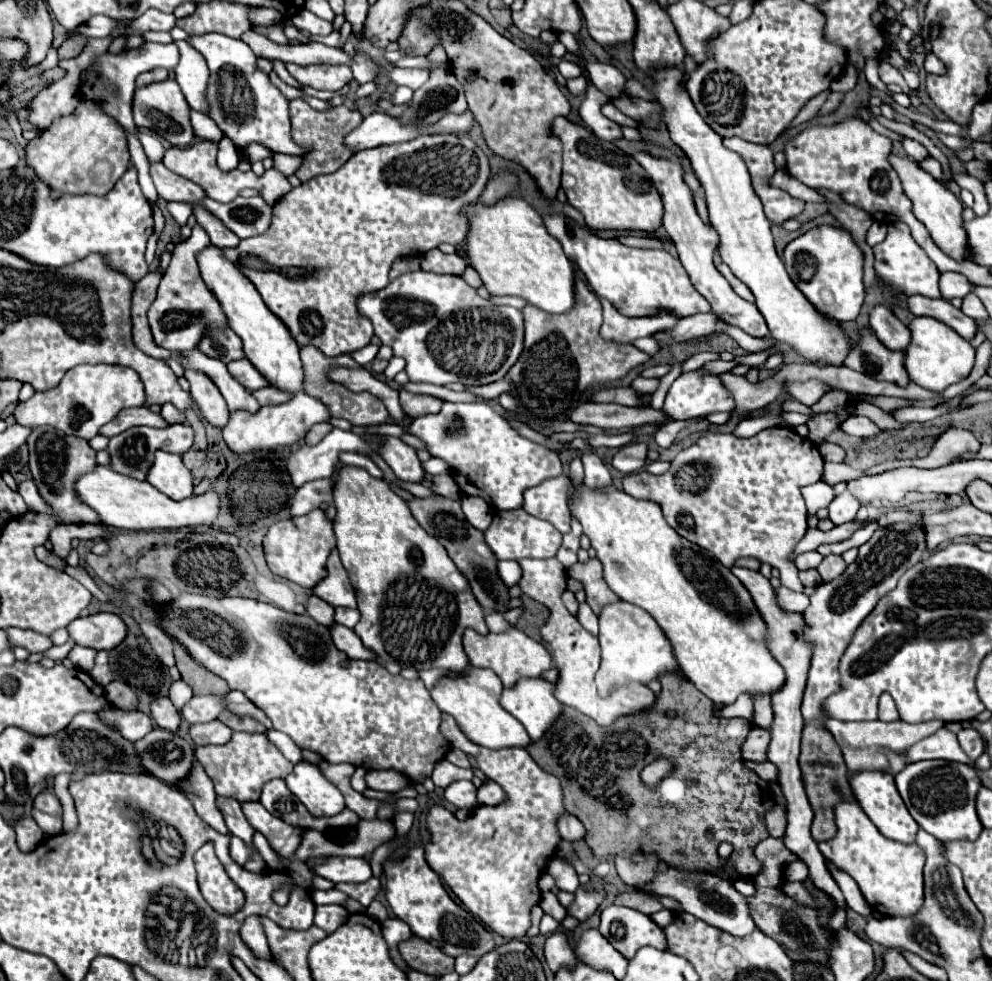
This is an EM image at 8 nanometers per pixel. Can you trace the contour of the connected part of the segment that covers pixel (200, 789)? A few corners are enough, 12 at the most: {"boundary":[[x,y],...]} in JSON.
{"boundary":[[194,761],[182,793],[196,813],[218,833],[228,835],[216,805],[214,787]]}

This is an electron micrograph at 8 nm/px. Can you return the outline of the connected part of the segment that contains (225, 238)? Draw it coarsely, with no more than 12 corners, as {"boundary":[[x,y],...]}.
{"boundary":[[200,205],[194,207],[198,223],[220,247],[236,247],[240,239]]}

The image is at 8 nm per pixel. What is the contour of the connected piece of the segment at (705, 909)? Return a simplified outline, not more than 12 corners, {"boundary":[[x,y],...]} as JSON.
{"boundary":[[656,855],[616,857],[620,879],[670,897],[734,937],[756,927],[746,897]]}

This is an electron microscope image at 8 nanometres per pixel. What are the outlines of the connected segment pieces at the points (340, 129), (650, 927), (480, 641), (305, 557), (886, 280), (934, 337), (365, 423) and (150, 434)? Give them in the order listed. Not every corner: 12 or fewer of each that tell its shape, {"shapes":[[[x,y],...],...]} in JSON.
{"shapes":[[[290,101],[292,139],[312,147],[302,183],[350,159],[344,137],[362,121],[345,105]],[[610,905],[600,933],[626,959],[640,947],[666,949],[662,929],[644,913]],[[516,627],[464,631],[474,667],[512,687],[552,667],[546,647]],[[314,509],[264,537],[270,571],[312,589],[336,547]],[[906,223],[888,225],[874,269],[906,309],[906,297],[940,299],[940,271]],[[914,317],[910,381],[934,393],[974,367],[974,349],[932,317]],[[300,349],[304,391],[332,417],[356,427],[386,423],[384,403],[326,379],[330,365],[358,367],[350,355],[330,359]],[[190,425],[132,427],[110,439],[110,469],[146,481],[158,449],[184,455]]]}

